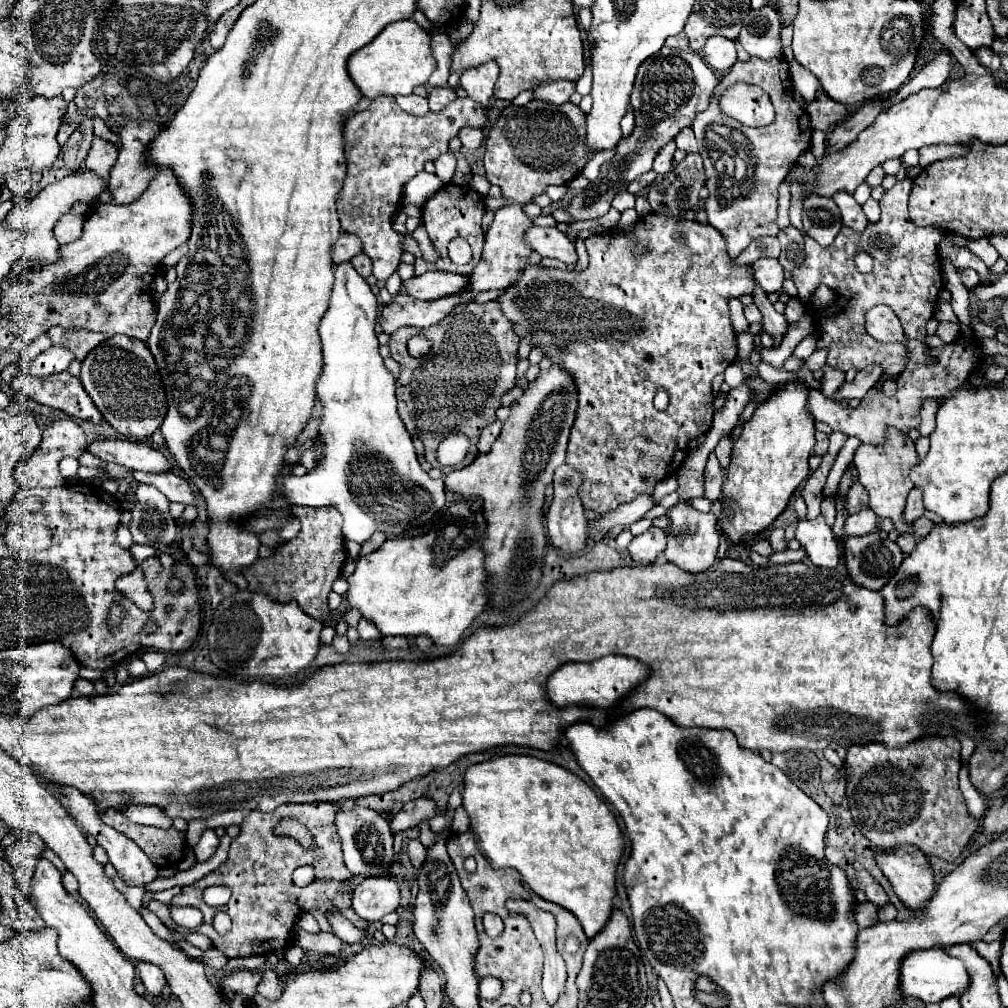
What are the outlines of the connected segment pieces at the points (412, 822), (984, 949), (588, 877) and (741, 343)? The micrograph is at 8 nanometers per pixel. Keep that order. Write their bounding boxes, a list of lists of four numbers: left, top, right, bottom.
[[390,798,436,834],[976,942,1000,963],[462,754,624,938],[738,330,754,362]]

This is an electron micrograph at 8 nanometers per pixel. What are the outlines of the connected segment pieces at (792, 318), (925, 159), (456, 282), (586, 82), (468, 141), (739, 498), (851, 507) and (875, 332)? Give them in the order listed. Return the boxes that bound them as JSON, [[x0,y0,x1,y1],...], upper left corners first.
[[784,298,804,324],[920,144,962,168],[402,272,468,300],[576,66,592,96],[458,128,482,150],[718,380,814,542],[844,480,868,514],[866,304,906,342]]

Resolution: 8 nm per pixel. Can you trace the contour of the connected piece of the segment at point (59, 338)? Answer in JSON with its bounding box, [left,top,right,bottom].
[48,326,106,362]

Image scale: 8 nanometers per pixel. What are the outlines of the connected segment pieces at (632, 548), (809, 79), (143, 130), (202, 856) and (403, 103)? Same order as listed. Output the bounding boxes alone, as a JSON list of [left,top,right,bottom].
[[628,526,666,564],[788,60,820,104],[110,122,160,204],[194,830,218,862],[396,94,430,116]]

